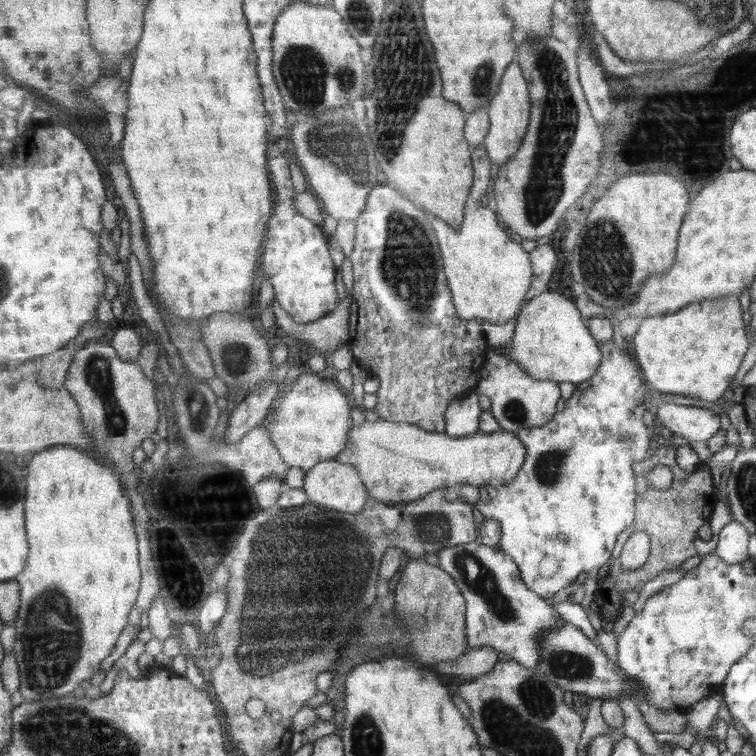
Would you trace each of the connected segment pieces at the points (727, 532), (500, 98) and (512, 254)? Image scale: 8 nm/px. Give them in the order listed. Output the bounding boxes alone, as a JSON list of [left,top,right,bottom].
[[714,520,748,564],[484,62,532,167],[433,202,533,325]]

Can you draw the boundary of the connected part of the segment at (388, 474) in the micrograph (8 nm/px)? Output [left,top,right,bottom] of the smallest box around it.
[335,420,528,506]

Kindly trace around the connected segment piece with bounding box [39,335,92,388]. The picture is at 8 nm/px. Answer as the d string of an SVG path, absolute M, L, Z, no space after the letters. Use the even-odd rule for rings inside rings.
M79 335L61 350L42 356L39 359L41 365L39 368L40 384L47 388L63 387L75 355L84 347L85 343L91 340L83 341Z

